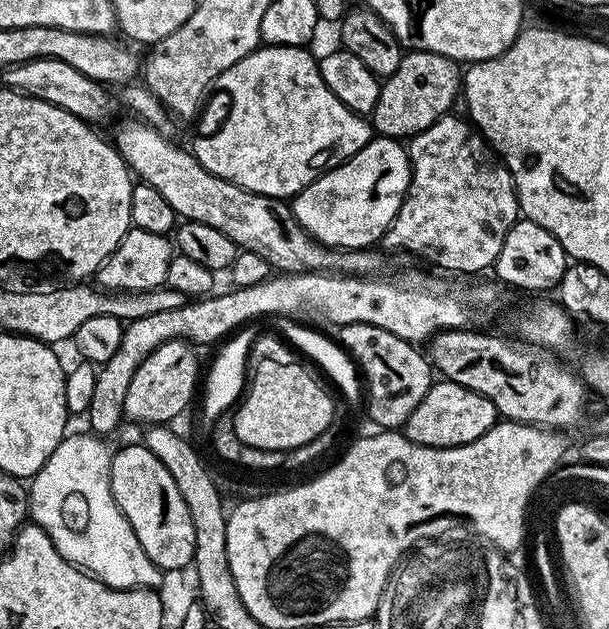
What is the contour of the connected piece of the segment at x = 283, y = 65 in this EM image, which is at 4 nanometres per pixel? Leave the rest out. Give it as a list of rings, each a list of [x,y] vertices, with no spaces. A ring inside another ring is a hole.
[[[265,45],[259,47],[251,55],[247,55],[243,59],[239,59],[239,63],[235,63],[235,67],[227,67],[227,71],[223,71],[223,75],[219,75],[215,82],[216,88],[221,88],[223,92],[229,96],[229,114],[225,117],[225,122],[218,127],[214,133],[209,133],[206,137],[198,139],[194,145],[191,145],[191,152],[197,161],[207,171],[211,171],[211,175],[227,179],[231,183],[235,183],[239,187],[243,187],[252,193],[259,195],[267,195],[268,197],[280,197],[282,199],[292,199],[297,193],[303,191],[316,177],[328,171],[328,169],[342,165],[348,157],[353,157],[361,150],[369,141],[373,140],[375,130],[368,120],[362,114],[351,111],[343,103],[339,103],[339,99],[335,99],[335,95],[331,95],[331,87],[327,87],[327,83],[323,83],[323,75],[318,58],[309,54],[308,48],[296,45],[295,47],[283,47],[282,45]]]

